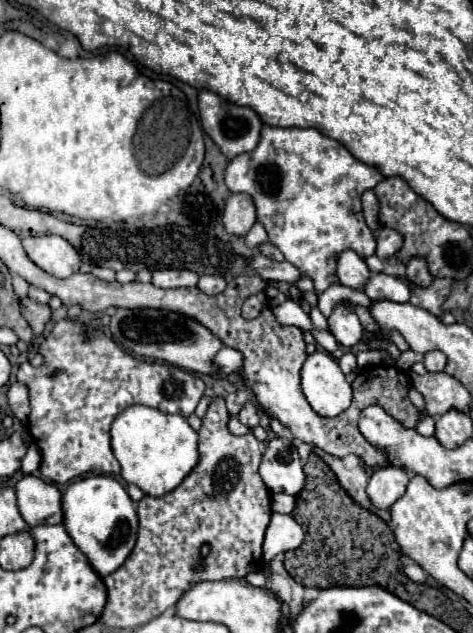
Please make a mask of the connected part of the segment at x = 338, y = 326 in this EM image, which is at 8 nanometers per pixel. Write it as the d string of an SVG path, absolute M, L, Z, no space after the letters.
M342 303L336 305L336 309L328 317L328 329L334 335L334 339L344 347L356 345L362 337L360 319L348 305L342 305Z

